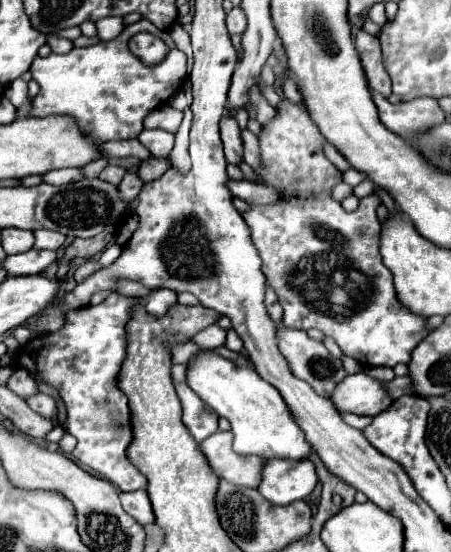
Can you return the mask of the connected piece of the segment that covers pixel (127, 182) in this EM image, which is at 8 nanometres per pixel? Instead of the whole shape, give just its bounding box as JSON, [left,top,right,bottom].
[118,172,144,200]

